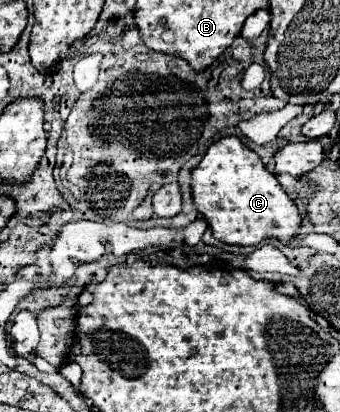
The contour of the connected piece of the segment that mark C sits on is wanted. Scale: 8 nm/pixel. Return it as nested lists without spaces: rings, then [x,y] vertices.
[[[222,137],[206,151],[200,165],[192,171],[192,195],[214,237],[228,245],[246,247],[264,239],[290,243],[302,225],[296,203],[286,195],[276,175],[238,137]]]

